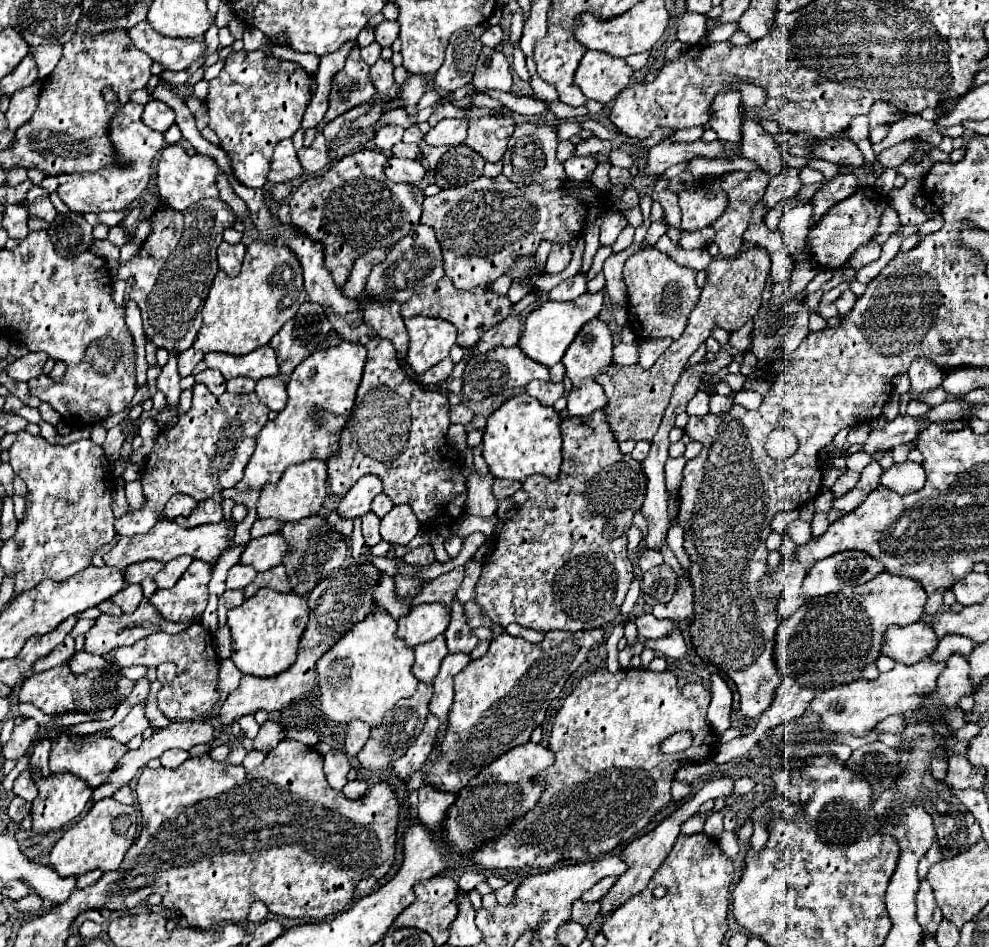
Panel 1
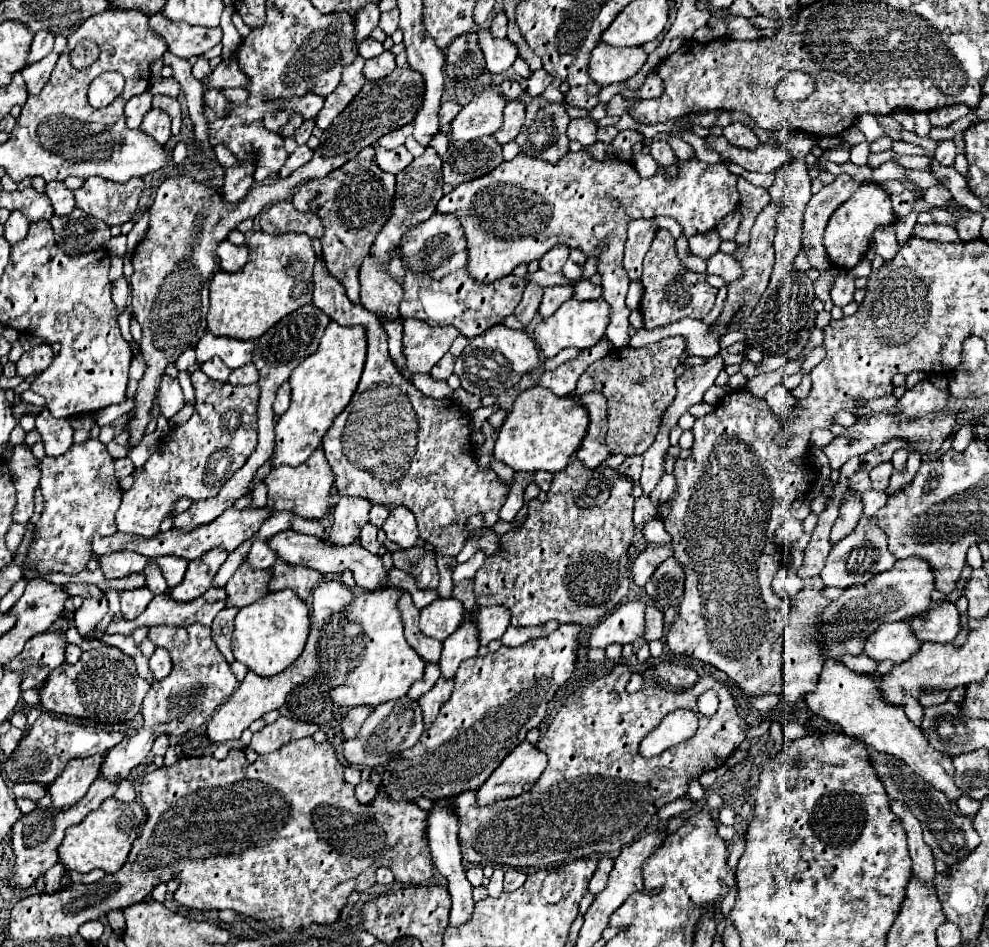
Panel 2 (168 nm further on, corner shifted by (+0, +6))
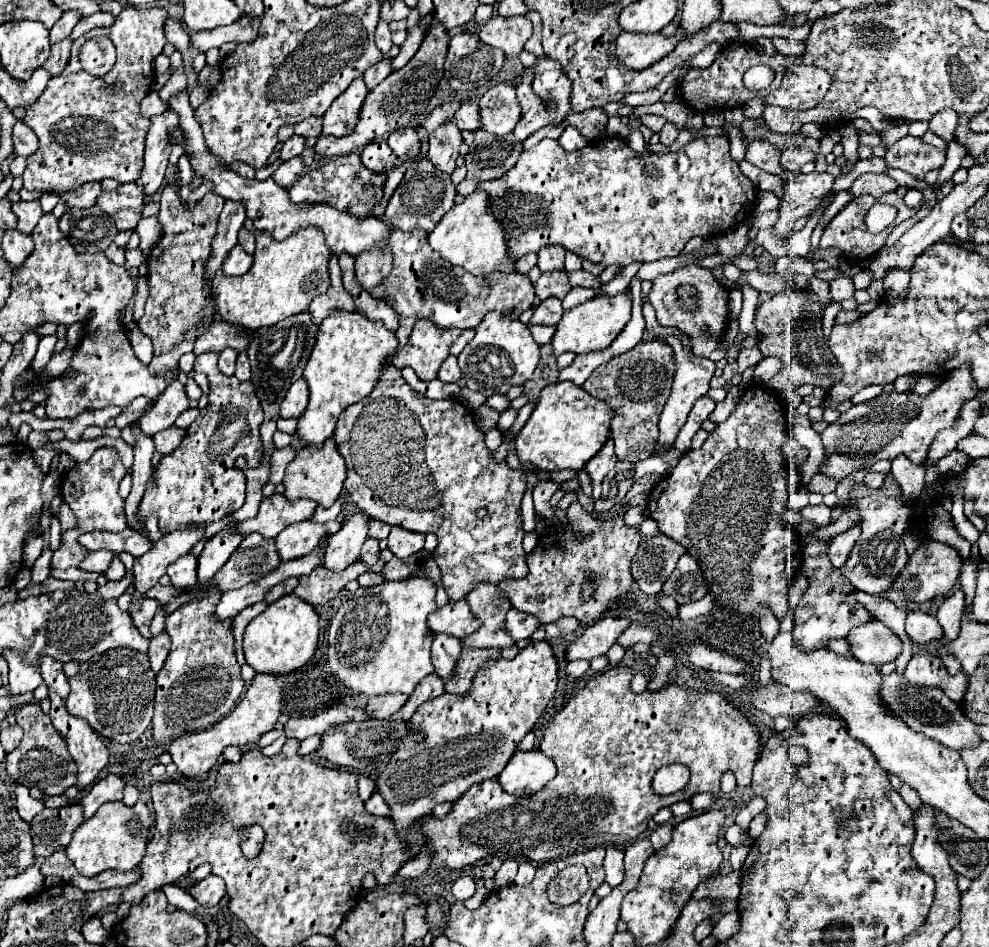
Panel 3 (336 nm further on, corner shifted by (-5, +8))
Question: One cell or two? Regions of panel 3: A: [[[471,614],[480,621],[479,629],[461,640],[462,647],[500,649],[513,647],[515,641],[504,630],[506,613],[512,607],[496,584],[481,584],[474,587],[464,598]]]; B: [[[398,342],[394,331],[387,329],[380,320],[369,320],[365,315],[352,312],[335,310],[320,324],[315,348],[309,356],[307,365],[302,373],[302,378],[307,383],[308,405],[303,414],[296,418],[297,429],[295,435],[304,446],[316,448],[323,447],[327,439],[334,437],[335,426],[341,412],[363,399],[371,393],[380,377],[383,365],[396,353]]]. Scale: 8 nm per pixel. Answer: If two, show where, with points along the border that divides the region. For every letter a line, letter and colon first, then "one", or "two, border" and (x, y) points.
A: one
B: one

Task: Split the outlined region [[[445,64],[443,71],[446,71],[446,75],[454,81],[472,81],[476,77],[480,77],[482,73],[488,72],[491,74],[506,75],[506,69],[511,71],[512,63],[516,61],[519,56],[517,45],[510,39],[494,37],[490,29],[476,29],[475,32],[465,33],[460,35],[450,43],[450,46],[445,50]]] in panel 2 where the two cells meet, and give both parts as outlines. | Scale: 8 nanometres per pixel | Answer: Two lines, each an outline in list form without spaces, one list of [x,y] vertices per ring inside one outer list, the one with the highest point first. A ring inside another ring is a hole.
[[[476,29],[478,45],[486,62],[486,72],[506,75],[511,71],[512,63],[519,56],[517,45],[510,39],[494,37],[490,29]]]
[[[477,32],[460,35],[445,50],[443,71],[454,81],[472,81],[486,73],[486,62],[478,45]]]

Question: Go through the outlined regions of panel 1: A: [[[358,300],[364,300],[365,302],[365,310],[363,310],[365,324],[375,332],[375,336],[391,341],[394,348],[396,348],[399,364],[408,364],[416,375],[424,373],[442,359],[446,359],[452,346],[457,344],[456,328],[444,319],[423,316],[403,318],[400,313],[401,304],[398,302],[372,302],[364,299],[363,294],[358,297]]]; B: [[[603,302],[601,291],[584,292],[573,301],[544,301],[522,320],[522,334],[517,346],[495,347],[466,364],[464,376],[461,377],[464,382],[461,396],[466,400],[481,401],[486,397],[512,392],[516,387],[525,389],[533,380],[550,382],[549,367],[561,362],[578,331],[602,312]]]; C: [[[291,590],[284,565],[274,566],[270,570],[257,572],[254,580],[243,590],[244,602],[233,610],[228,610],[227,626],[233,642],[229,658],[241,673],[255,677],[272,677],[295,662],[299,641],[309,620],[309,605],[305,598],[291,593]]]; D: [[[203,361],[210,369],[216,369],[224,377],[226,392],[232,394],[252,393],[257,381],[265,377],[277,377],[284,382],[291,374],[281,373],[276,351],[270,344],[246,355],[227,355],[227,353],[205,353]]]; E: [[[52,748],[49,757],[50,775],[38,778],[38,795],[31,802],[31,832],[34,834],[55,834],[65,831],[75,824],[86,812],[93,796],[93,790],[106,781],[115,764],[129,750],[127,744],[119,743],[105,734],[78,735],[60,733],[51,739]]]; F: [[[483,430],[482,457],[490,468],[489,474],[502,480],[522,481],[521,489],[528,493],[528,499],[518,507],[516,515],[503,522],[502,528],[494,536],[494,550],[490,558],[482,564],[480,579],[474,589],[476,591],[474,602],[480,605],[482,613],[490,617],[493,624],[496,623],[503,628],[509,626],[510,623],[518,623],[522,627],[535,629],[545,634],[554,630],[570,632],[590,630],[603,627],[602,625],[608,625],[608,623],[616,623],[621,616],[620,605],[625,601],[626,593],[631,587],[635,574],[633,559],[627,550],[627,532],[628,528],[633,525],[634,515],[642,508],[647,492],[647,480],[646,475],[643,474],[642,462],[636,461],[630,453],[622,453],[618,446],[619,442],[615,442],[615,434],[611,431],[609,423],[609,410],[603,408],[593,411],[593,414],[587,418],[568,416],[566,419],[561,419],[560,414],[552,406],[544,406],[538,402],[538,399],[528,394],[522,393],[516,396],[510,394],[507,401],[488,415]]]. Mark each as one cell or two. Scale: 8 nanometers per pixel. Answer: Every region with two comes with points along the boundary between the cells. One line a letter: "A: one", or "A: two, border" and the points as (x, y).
A: two, border (404, 318), (403, 323), (408, 336), (408, 347), (405, 357), (407, 363)
B: two, border (517, 345), (527, 356), (541, 362), (548, 368)
C: two, border (290, 592), (280, 592), (264, 586), (245, 598)
D: two, border (256, 381), (247, 376), (236, 376), (227, 382)
E: two, border (48, 777), (61, 771), (69, 772), (81, 778), (92, 790)
F: two, border (561, 419), (562, 459), (557, 476), (552, 479), (535, 473), (522, 481)

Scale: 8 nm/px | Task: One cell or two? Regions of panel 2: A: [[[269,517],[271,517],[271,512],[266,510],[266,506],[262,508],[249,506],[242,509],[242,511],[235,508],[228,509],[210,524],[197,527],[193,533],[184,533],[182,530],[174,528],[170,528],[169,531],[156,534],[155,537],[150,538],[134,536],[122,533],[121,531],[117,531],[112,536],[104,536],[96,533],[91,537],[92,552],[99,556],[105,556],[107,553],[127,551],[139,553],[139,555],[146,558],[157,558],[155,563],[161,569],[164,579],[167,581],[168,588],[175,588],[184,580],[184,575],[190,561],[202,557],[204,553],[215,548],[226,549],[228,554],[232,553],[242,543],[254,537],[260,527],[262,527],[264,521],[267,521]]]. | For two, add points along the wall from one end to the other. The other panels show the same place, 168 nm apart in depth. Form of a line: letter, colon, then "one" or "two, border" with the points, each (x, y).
A: two, border (156, 557), (177, 555), (189, 561)

